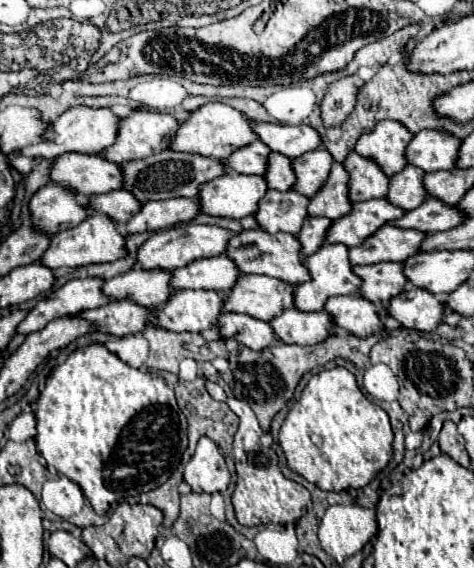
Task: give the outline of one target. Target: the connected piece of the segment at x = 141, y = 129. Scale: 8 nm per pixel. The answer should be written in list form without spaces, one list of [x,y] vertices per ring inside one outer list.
[[[137,109],[133,115],[123,117],[119,121],[117,127],[117,137],[115,143],[109,149],[103,149],[99,153],[99,157],[105,157],[107,161],[113,161],[117,165],[131,161],[131,159],[145,159],[153,153],[159,153],[163,149],[167,149],[171,135],[177,131],[179,121],[167,113],[159,113],[159,111],[147,111],[147,109]]]

